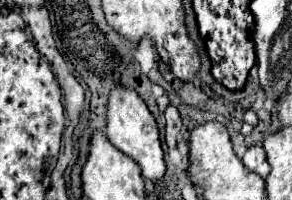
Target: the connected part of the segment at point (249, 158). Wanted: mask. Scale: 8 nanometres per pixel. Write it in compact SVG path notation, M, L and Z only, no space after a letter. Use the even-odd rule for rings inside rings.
M249 147L243 155L243 165L249 169L249 171L255 171L257 175L261 175L263 179L267 177L269 173L269 165L267 165L267 159L265 159L265 151L263 147Z

